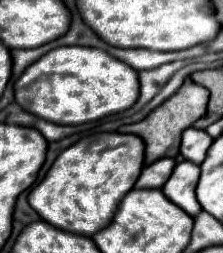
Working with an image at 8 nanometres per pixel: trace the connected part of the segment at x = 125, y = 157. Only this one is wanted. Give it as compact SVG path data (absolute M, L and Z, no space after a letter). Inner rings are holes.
M100 132L92 138L78 140L66 148L48 170L46 178L28 194L30 206L48 224L84 236L94 236L106 226L126 192L132 190L144 162L144 142L134 134Z

